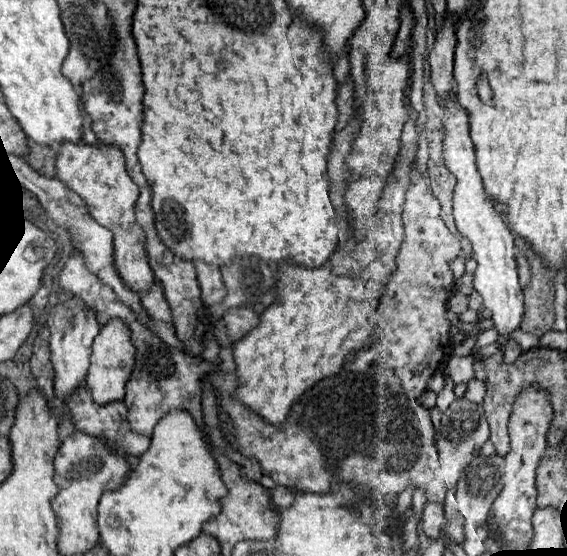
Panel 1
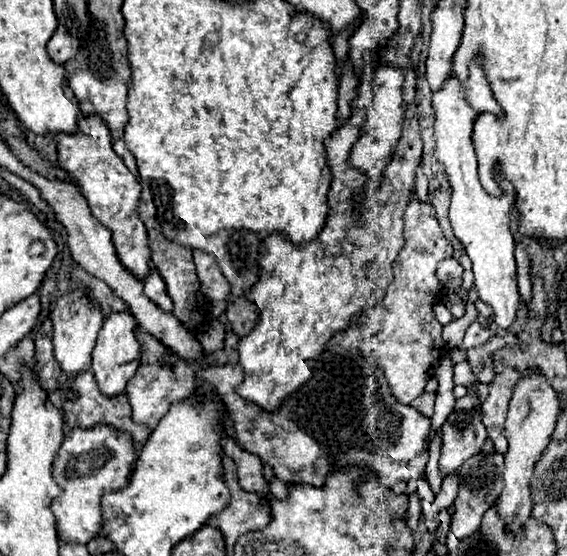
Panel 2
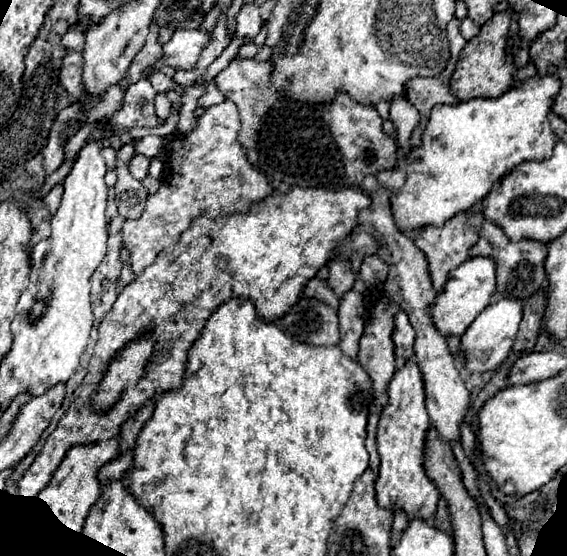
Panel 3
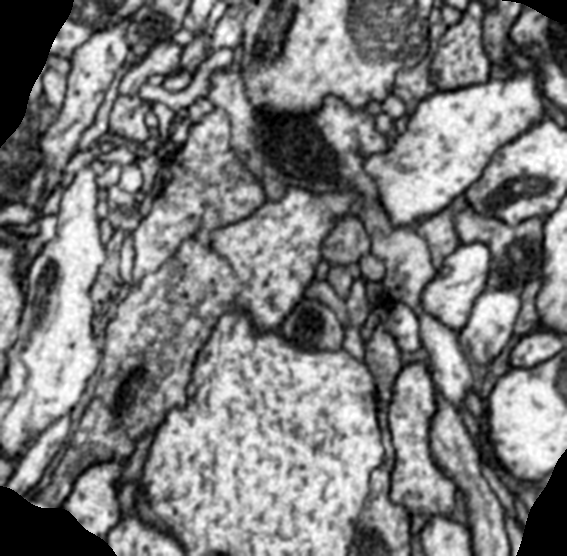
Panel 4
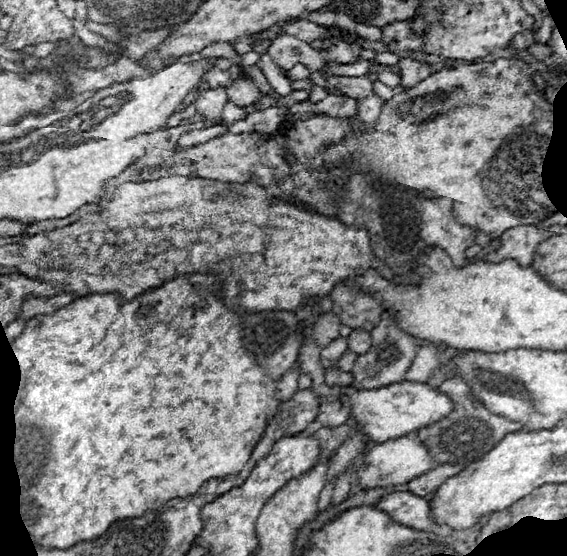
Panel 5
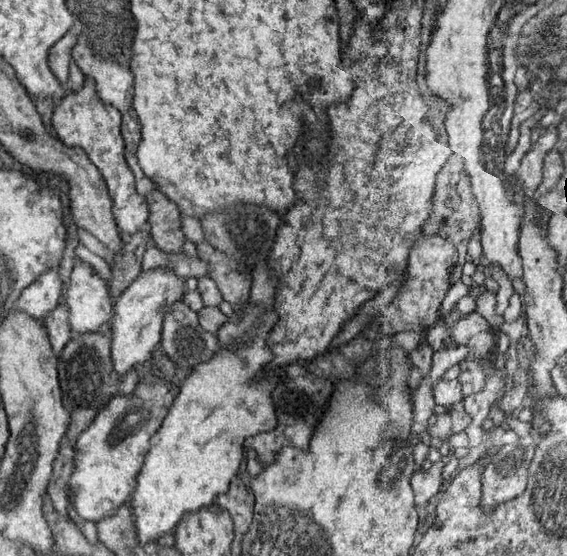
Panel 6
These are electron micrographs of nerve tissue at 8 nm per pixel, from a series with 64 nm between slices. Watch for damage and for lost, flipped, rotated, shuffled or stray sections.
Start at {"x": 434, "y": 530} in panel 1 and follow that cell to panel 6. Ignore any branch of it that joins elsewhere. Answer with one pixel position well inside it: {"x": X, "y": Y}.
{"x": 425, "y": 483}

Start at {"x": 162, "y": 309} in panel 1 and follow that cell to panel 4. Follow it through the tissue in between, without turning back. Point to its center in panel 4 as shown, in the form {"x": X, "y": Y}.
{"x": 403, "y": 323}

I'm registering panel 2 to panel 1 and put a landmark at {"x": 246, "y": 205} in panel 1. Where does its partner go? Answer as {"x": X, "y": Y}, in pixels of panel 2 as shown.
{"x": 235, "y": 186}

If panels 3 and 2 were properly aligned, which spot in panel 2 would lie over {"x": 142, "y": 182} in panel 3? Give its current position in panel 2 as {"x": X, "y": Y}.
{"x": 446, "y": 296}

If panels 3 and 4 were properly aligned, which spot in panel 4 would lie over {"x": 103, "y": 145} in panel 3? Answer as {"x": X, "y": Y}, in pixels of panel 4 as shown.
{"x": 93, "y": 160}

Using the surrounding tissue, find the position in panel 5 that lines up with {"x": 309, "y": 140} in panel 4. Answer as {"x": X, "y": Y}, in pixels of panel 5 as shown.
{"x": 411, "y": 204}

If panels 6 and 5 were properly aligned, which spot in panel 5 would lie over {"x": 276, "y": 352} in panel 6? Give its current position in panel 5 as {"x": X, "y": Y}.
{"x": 364, "y": 268}

